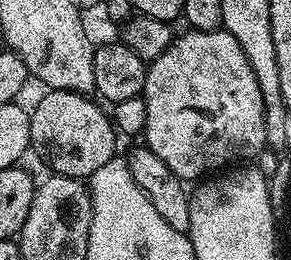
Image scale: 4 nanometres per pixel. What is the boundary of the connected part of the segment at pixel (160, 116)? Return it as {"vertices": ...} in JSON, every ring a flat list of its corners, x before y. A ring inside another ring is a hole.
{"vertices":[[189,29,186,32,186,35,178,34,172,45,148,64,143,92,147,105,143,143,182,181,190,181,189,179,197,181,210,173,220,172,238,161,252,160,249,158,266,146,264,101,255,73,247,61,247,53,239,49,239,41,235,41,231,33,223,29,216,31]]}

